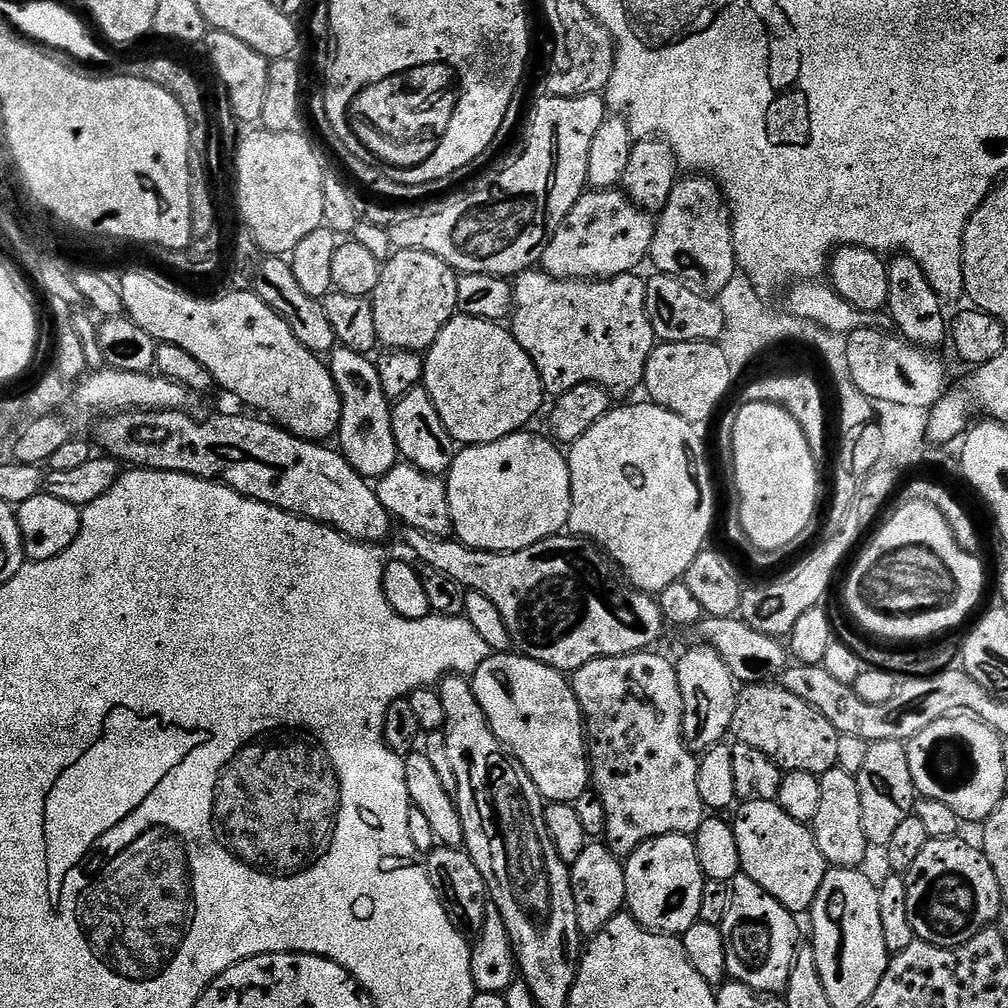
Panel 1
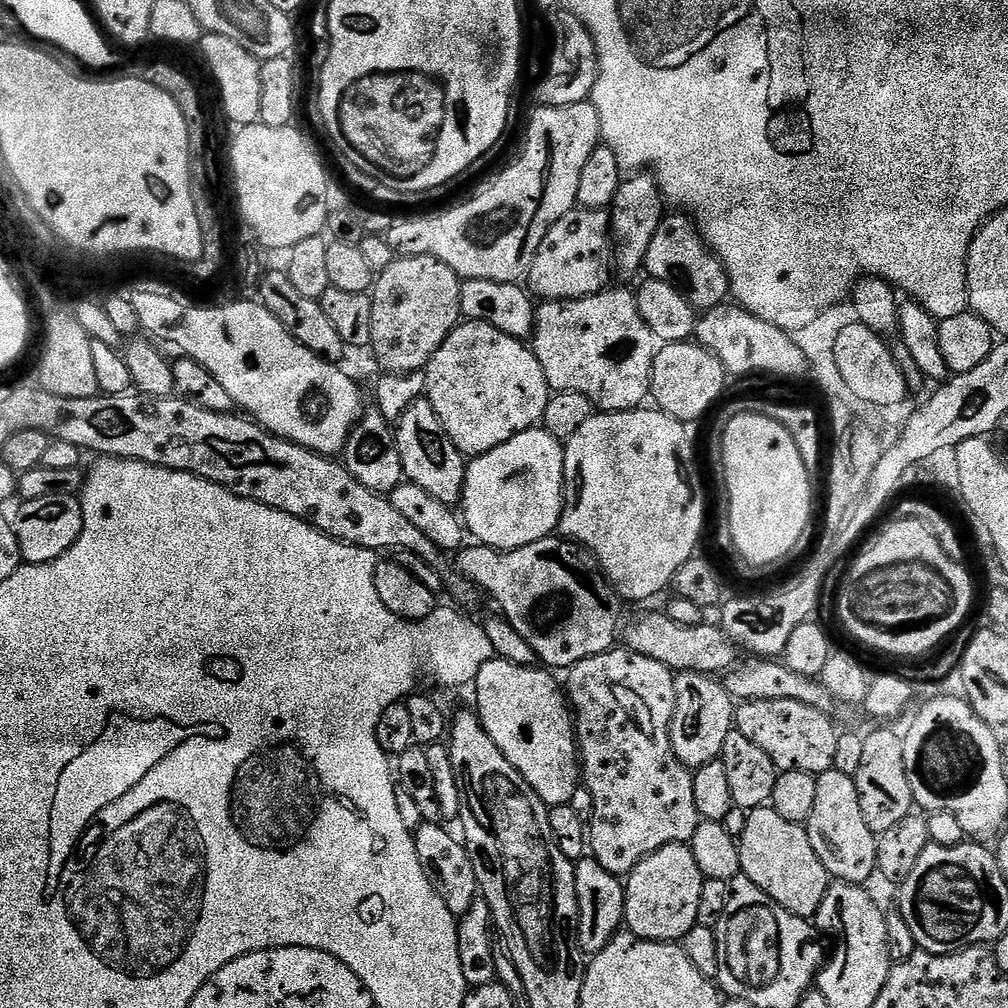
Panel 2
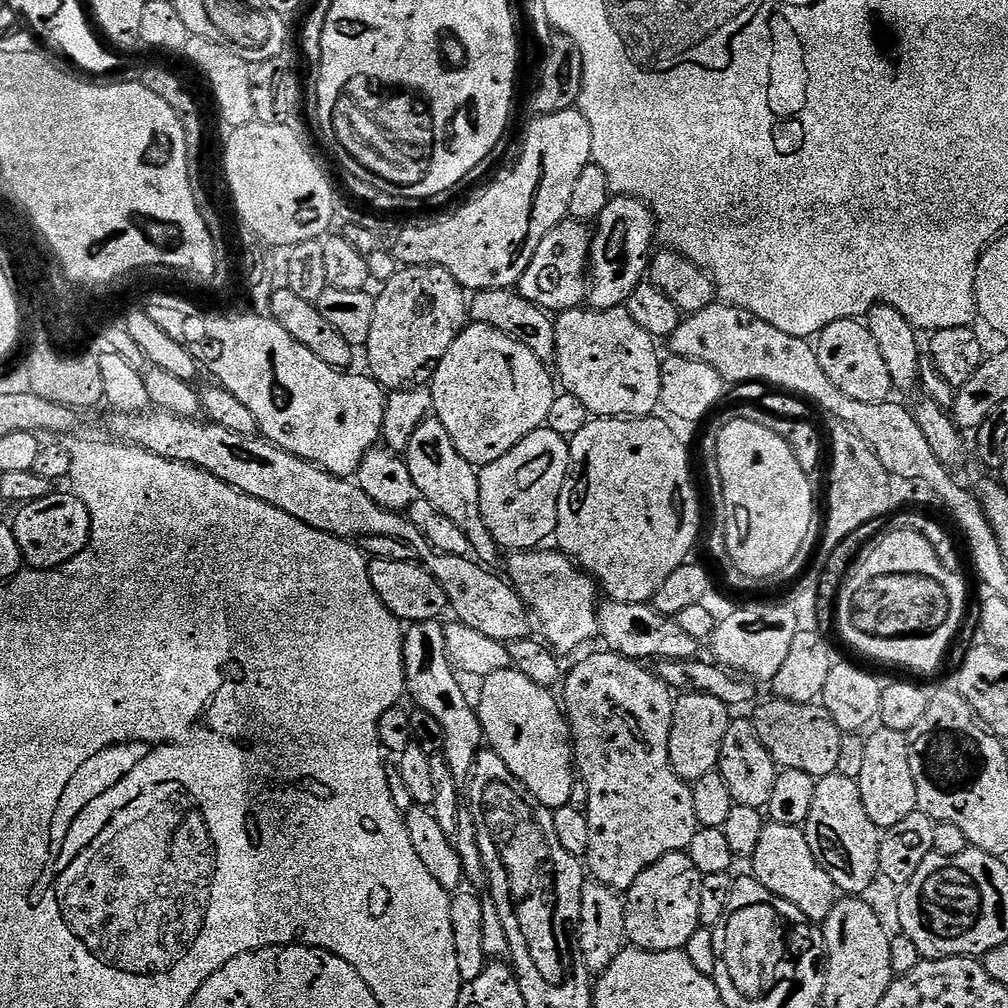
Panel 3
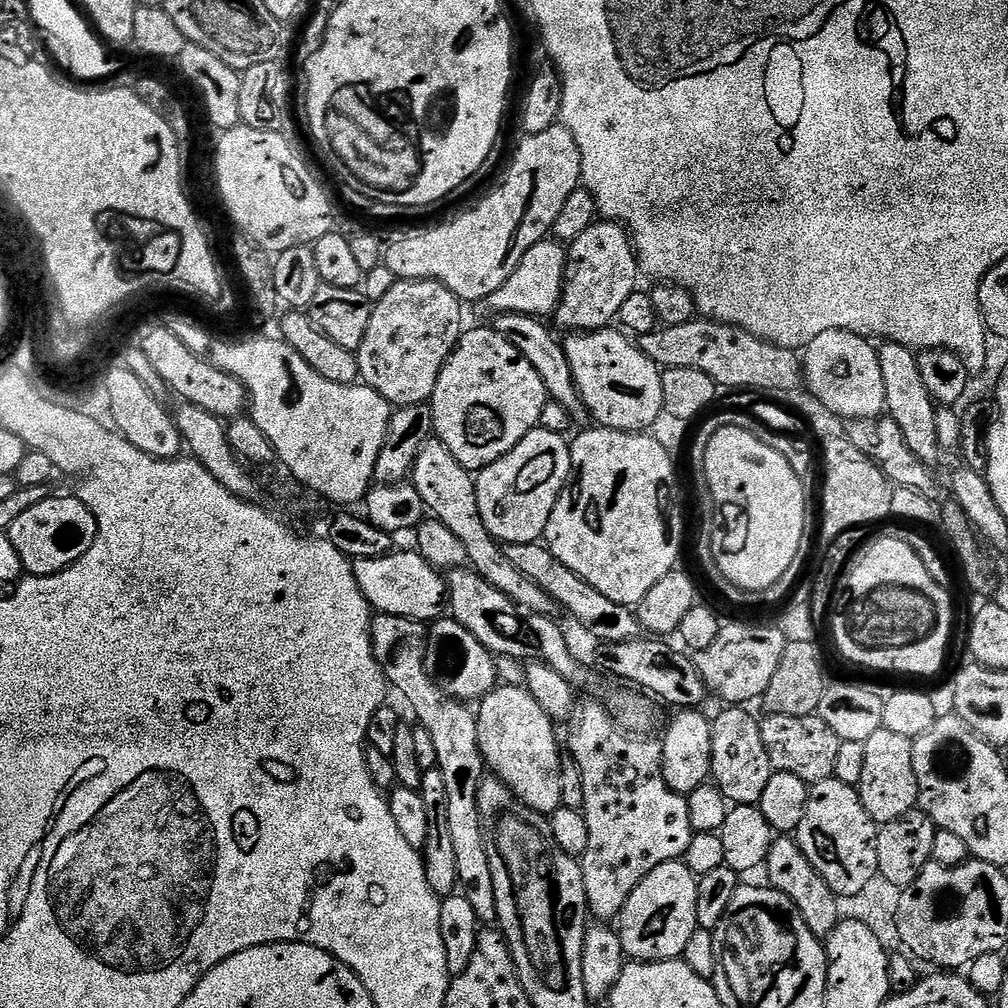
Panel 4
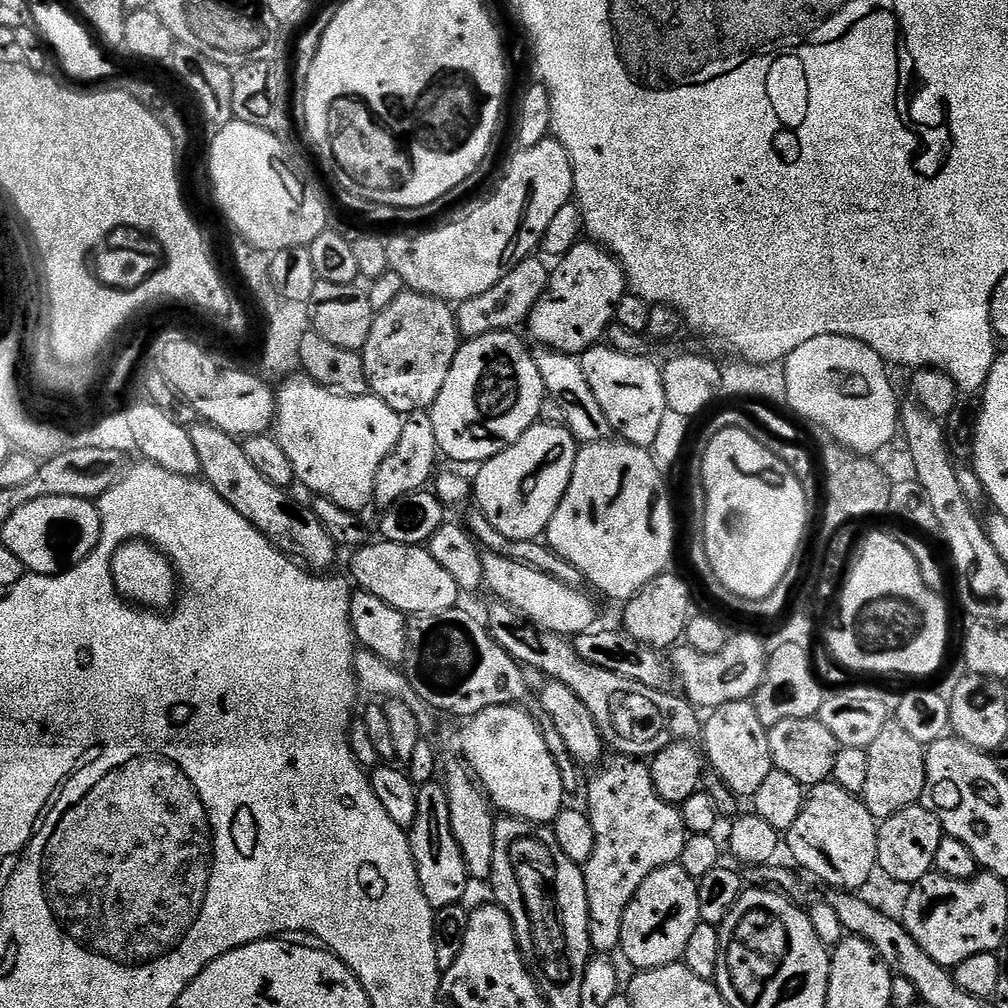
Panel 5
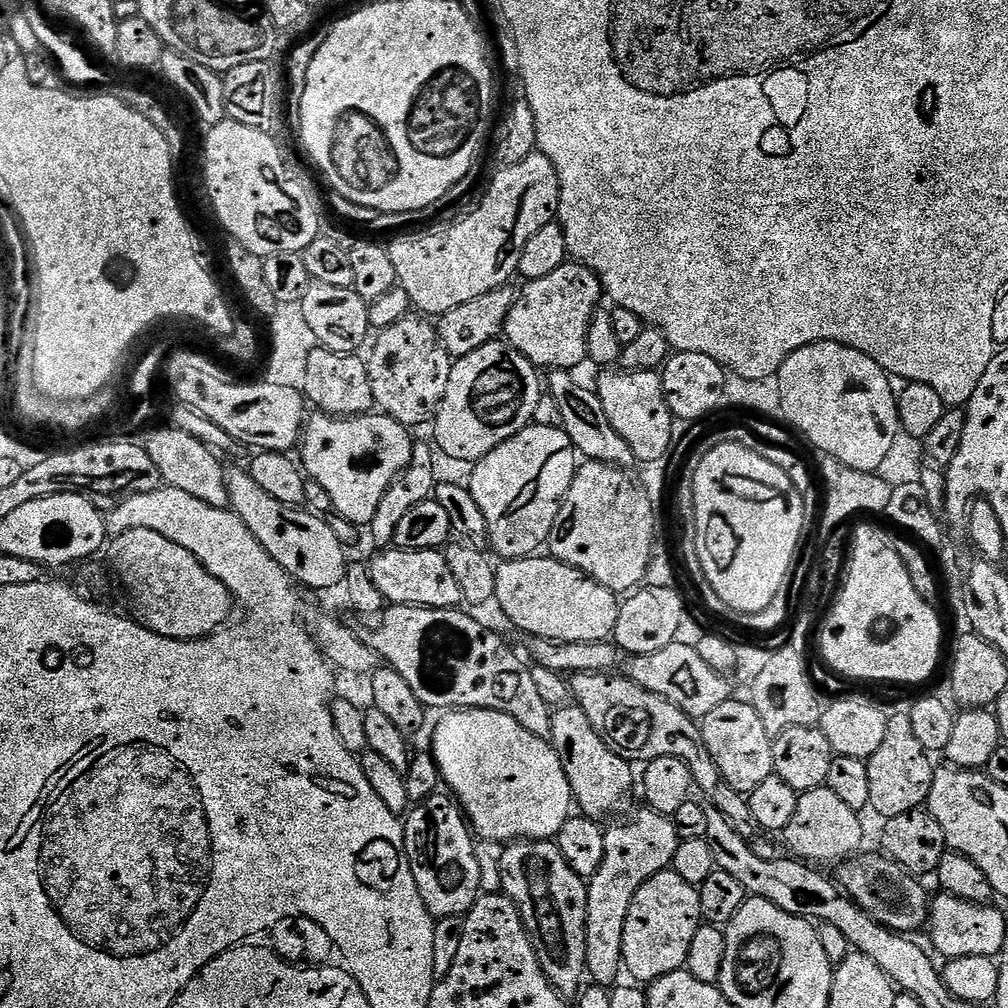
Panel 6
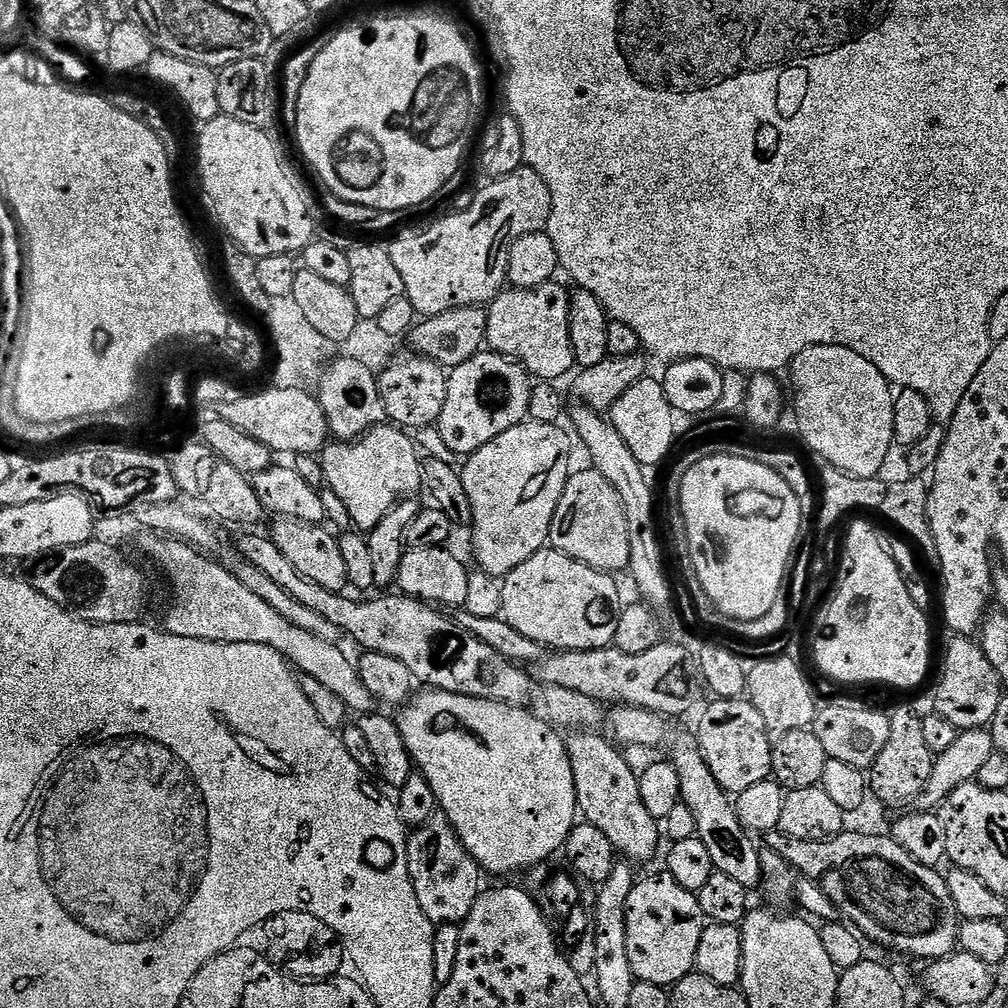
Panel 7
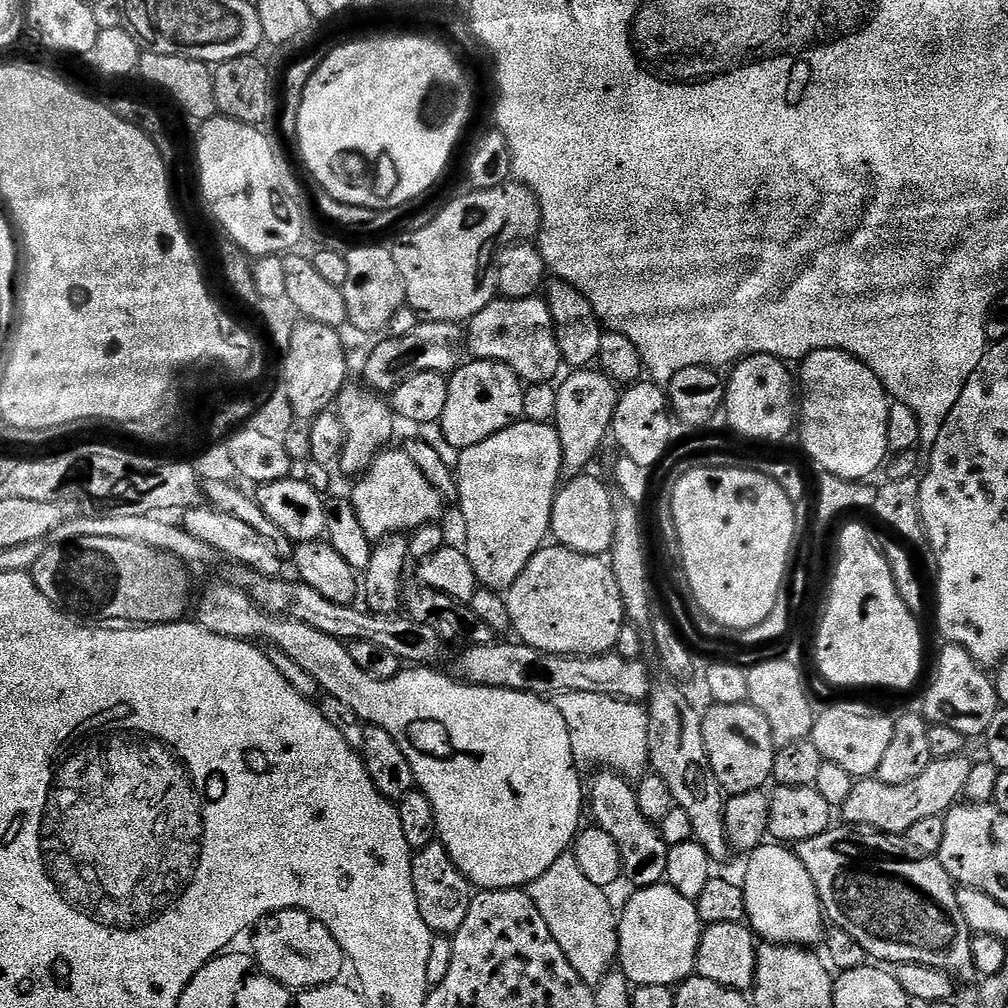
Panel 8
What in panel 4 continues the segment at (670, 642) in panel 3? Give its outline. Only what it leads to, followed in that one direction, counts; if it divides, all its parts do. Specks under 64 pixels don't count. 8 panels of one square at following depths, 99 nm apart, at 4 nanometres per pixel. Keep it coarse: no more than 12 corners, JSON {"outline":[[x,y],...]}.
{"outline":[[547,544],[503,545],[538,585],[597,641],[641,635],[629,605],[610,602]]}

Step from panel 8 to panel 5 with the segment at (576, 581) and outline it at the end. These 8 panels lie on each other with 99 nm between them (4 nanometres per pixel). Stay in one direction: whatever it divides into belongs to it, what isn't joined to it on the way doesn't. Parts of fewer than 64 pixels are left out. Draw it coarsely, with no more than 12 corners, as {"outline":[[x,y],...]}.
{"outline":[[489,552],[484,588],[547,632],[597,627],[581,589]]}

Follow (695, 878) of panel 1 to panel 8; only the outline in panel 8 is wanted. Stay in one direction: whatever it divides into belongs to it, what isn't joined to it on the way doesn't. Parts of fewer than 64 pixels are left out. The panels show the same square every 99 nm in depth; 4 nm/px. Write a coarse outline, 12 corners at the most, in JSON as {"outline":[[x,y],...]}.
{"outline":[[667,882],[618,912],[619,971],[632,986],[696,972],[696,901]]}

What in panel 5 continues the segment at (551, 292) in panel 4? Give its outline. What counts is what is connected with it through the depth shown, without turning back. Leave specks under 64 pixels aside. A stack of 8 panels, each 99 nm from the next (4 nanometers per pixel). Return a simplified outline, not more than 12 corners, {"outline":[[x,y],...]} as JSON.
{"outline":[[523,260],[455,309],[461,337],[510,332],[548,288],[549,265]]}

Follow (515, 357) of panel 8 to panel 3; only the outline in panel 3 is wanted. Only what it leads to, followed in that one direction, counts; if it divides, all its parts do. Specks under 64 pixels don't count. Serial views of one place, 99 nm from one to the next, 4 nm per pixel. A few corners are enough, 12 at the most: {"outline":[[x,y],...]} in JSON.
{"outline":[[613,195],[594,221],[586,300],[627,305],[648,275],[652,209]]}

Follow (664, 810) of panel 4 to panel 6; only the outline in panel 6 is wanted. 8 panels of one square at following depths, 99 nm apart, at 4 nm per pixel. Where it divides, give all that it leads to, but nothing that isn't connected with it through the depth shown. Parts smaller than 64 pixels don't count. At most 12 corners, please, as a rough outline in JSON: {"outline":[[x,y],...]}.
{"outline":[[647,806],[604,828],[587,881],[586,972],[621,979],[630,902],[671,869],[673,817]]}

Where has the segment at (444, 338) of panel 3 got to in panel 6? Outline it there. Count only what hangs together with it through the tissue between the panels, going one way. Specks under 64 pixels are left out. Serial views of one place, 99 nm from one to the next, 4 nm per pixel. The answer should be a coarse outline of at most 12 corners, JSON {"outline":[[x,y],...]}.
{"outline":[[409,314],[366,356],[376,408],[435,421],[454,357]]}

